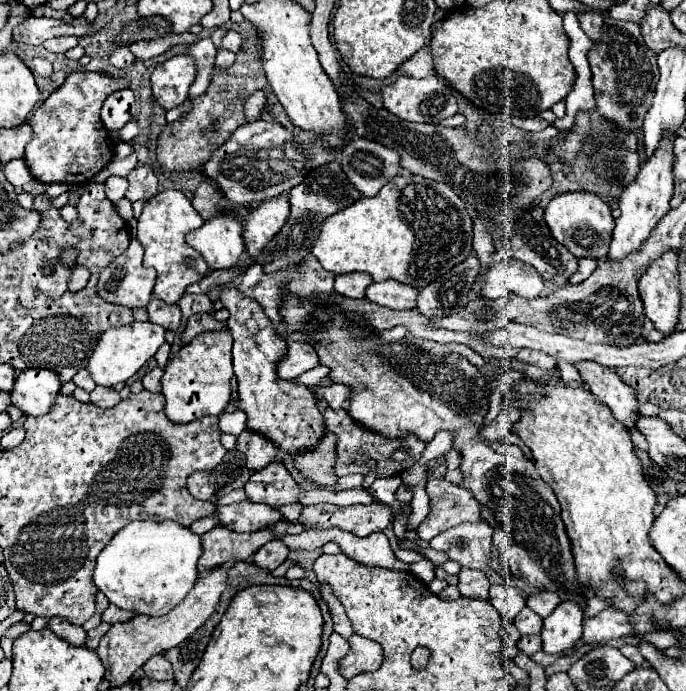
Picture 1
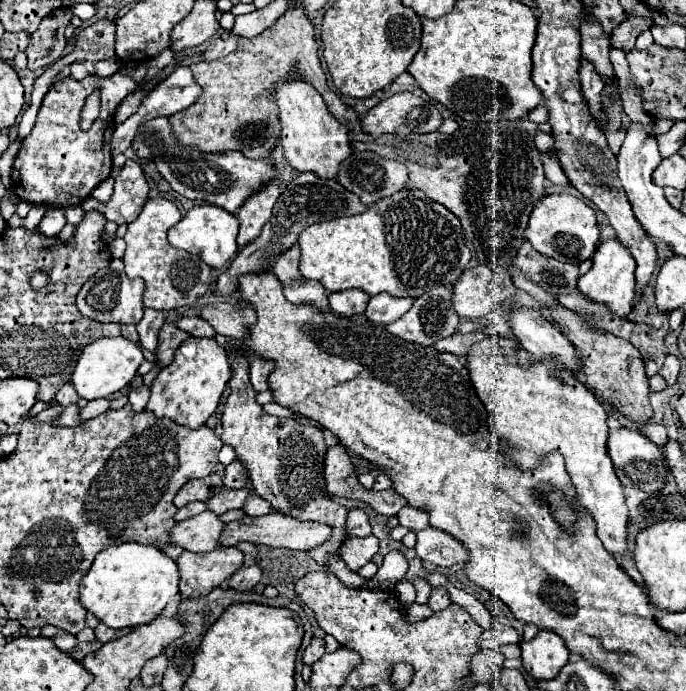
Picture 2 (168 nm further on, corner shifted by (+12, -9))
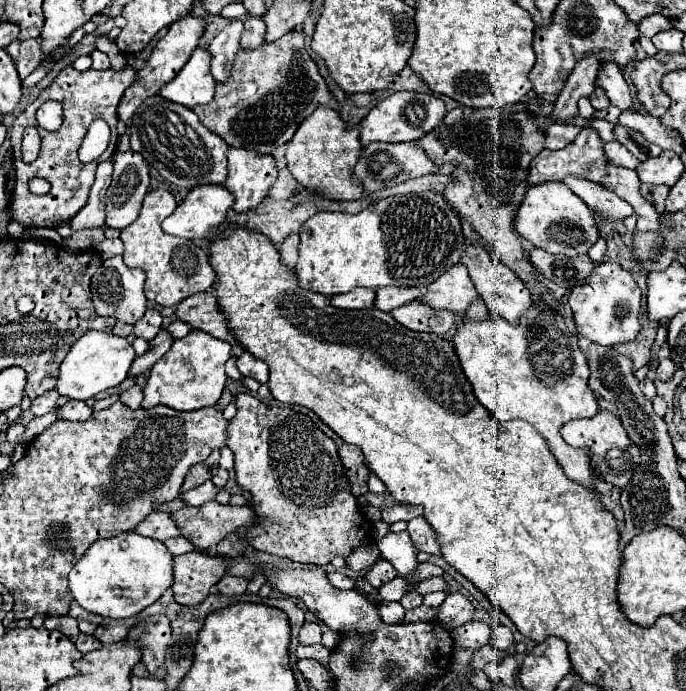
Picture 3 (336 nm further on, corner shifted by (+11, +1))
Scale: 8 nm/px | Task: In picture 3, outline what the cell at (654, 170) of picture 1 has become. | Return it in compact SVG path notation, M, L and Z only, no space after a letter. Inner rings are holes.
M601 263L583 281L583 285L573 287L569 307L573 311L573 321L581 337L603 347L615 347L633 341L639 333L639 305L641 289L637 287L631 273L621 269L617 263Z

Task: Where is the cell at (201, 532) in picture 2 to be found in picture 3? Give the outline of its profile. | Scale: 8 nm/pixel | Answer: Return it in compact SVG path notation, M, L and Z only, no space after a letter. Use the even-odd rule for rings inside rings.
M161 511L149 513L145 517L145 521L141 521L133 531L141 533L143 537L157 539L157 541L167 541L171 537L179 537L179 529L177 529L175 521L169 517L169 513L161 513Z

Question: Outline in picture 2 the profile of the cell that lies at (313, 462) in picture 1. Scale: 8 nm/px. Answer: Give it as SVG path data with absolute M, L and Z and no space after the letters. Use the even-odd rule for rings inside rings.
M328 447L324 459L324 481L330 495L348 497L361 485L352 467L350 453L344 447Z

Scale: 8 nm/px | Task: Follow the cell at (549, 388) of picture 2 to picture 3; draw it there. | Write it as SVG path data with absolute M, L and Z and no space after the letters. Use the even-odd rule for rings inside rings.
M533 297L531 309L519 317L517 325L509 325L509 321L493 311L485 321L465 317L451 341L479 403L489 407L501 421L523 419L531 423L545 437L567 477L595 491L589 453L565 445L559 433L567 421L593 417L599 411L597 399L587 385L589 365L579 349L579 337L573 325L567 325L559 317L559 311L545 303L543 297Z

